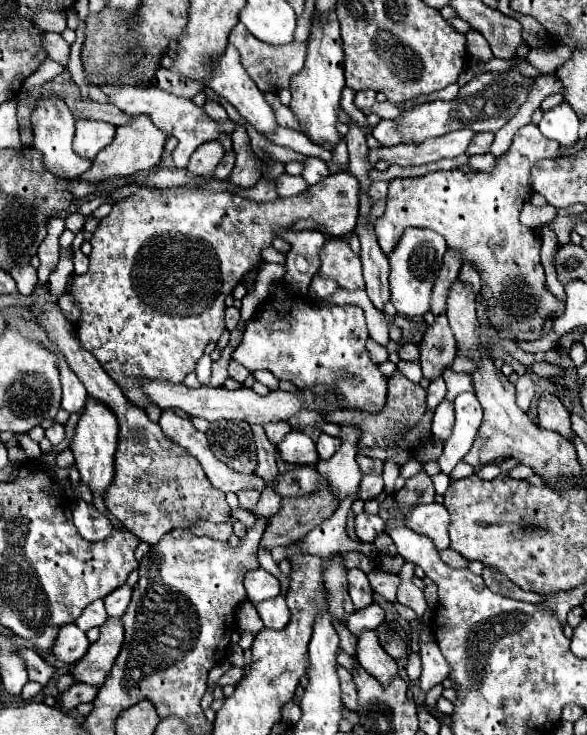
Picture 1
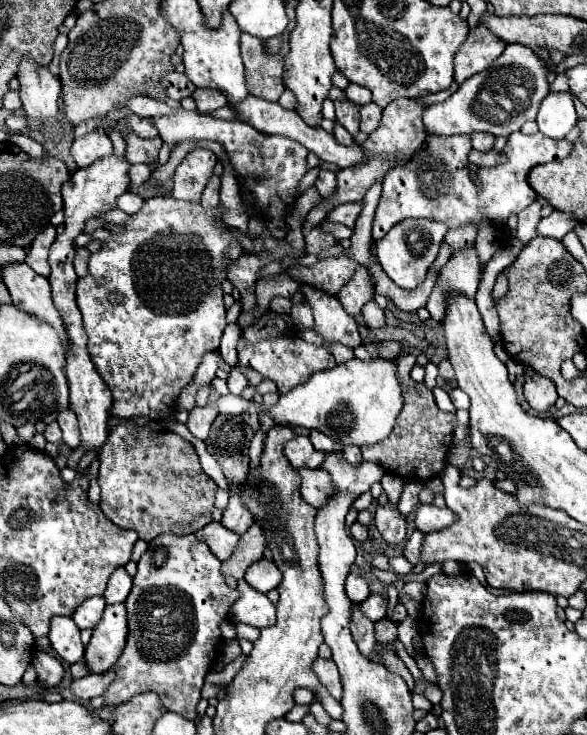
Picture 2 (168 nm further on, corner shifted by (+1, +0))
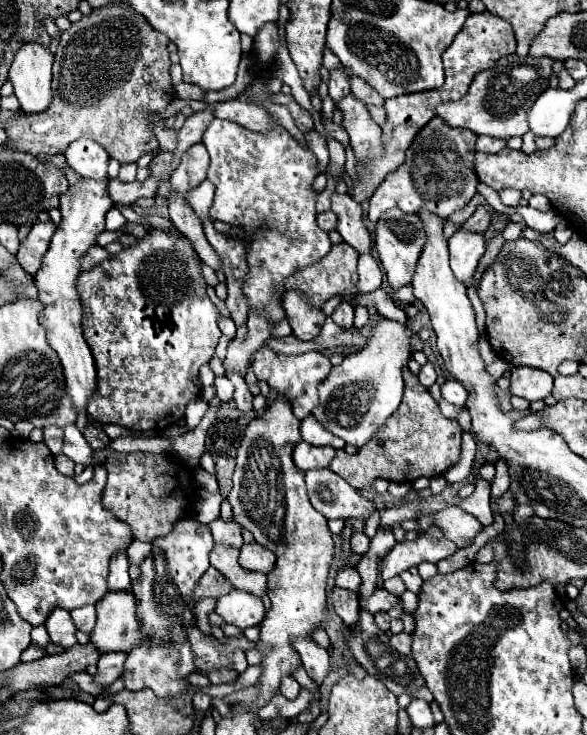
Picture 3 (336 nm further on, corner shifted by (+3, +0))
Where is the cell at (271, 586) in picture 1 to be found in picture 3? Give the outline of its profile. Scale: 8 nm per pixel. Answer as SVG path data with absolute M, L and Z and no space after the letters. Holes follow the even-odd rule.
M257 542L243 544L241 546L241 554L239 554L239 564L245 570L269 574L273 570L273 566L275 566L275 554L269 548L263 548Z

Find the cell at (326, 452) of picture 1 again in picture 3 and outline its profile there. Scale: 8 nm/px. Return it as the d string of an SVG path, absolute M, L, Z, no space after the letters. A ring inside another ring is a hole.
M307 416L301 422L301 436L305 442L313 444L313 446L333 446L333 448L343 448L345 442L339 440L337 436L331 436L331 432L327 432L323 428L323 424L319 424L313 416Z

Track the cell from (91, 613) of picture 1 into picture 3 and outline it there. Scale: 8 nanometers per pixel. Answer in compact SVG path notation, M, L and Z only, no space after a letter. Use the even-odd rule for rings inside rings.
M81 606L81 608L71 610L71 618L73 618L77 630L81 630L85 634L93 632L93 628L95 628L95 608L93 606Z

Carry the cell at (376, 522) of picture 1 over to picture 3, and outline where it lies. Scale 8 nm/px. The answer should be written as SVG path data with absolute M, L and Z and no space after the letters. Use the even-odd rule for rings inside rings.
M357 532L357 534L351 536L351 550L353 550L355 554L363 556L363 554L367 552L367 548L369 548L369 538L367 538L363 532Z

